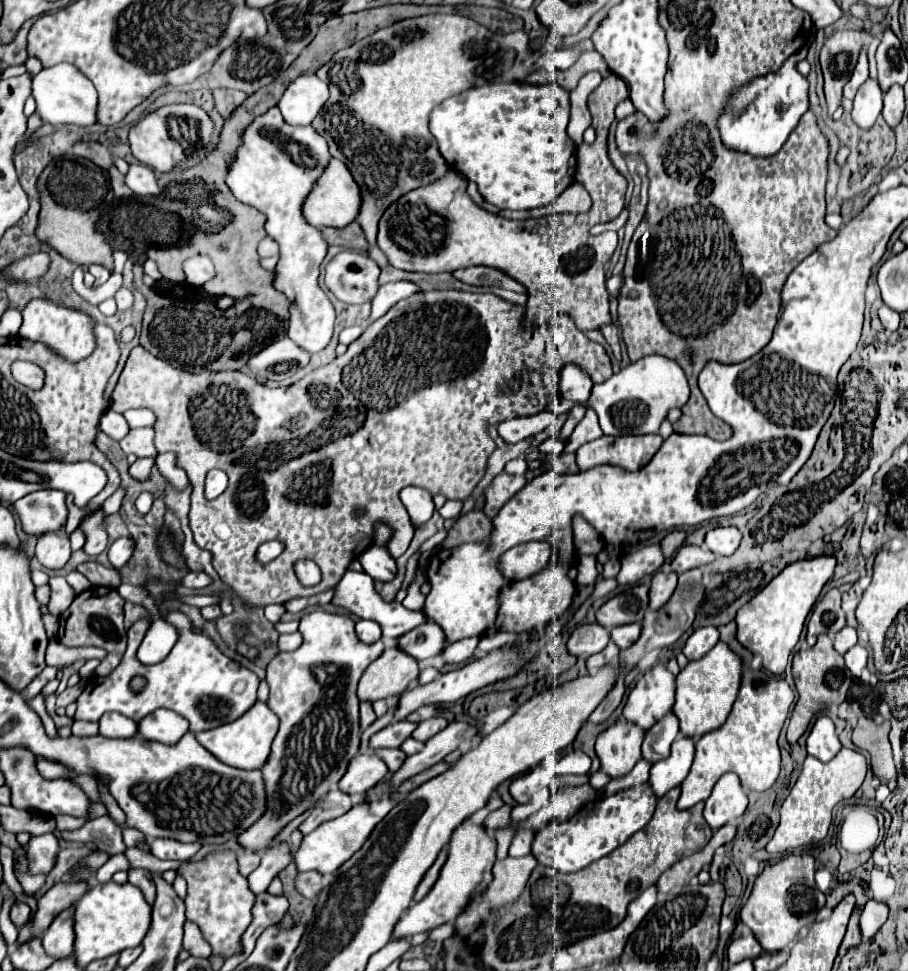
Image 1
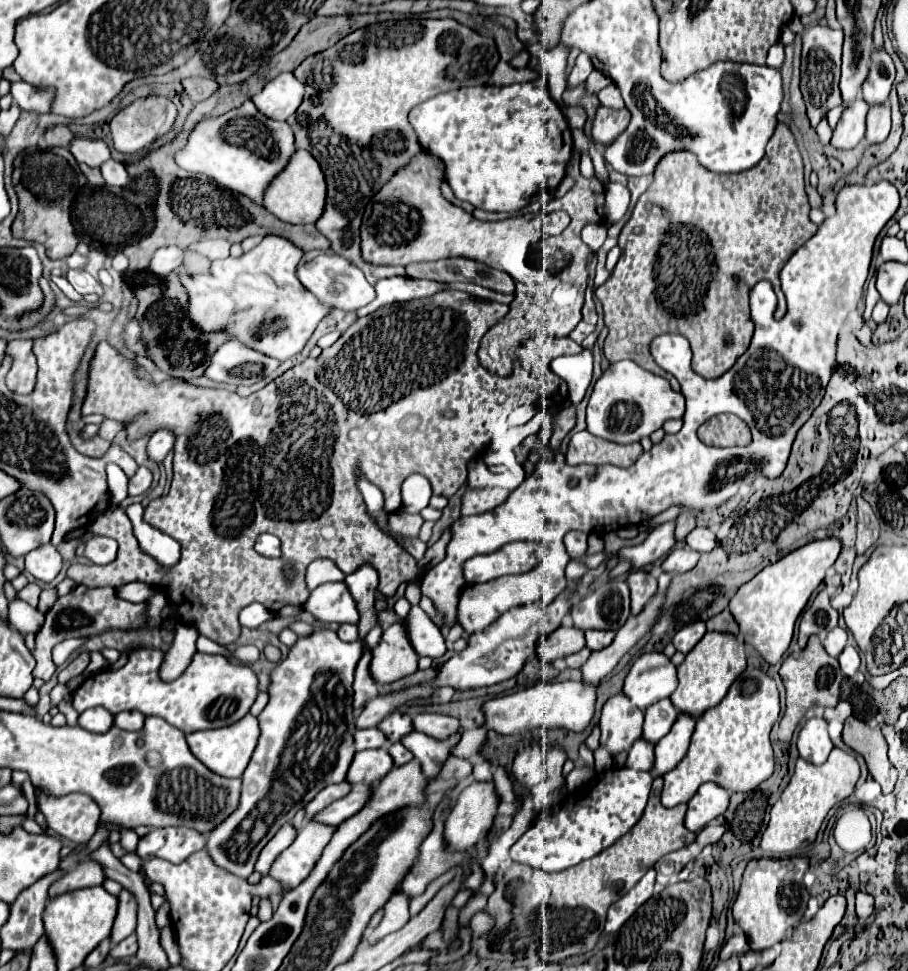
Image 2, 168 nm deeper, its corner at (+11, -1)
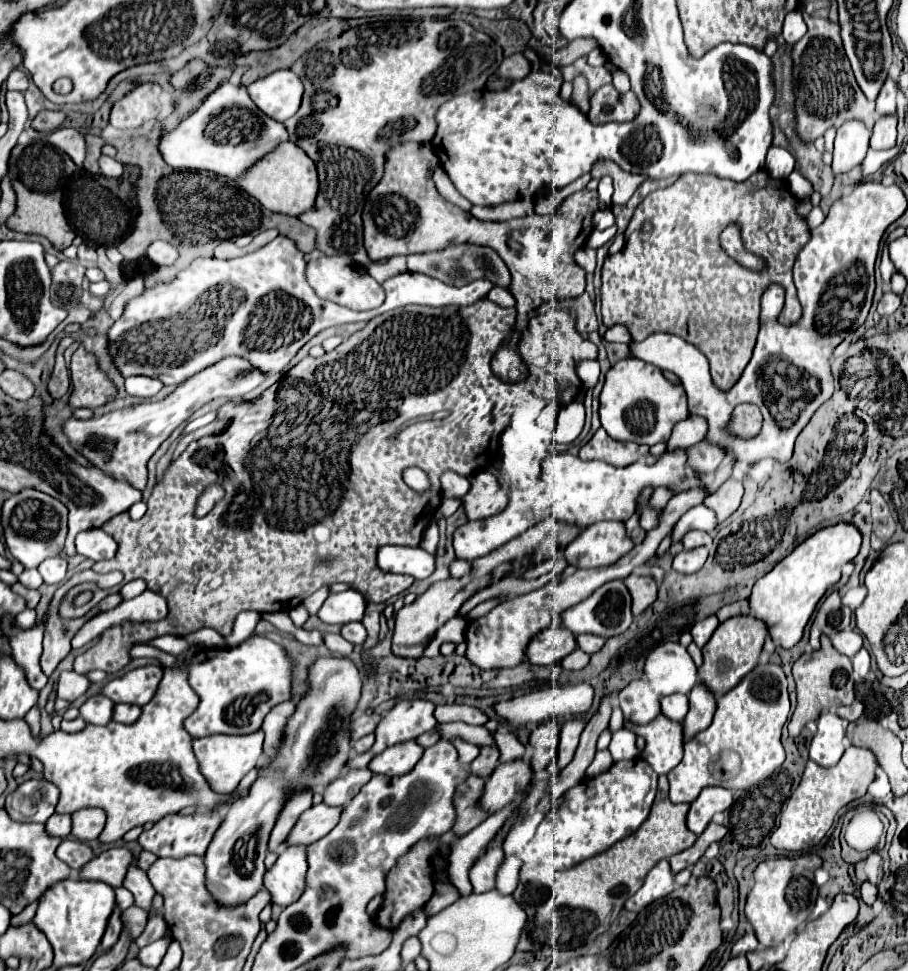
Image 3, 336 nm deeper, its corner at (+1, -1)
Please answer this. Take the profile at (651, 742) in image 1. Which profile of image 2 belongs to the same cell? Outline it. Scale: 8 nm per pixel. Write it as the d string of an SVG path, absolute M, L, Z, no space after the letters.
M663 699L655 705L651 705L651 709L647 709L645 713L645 723L643 723L643 737L647 737L647 741L651 741L651 745L659 743L661 737L665 737L675 719L677 719L677 709L671 705L669 699Z

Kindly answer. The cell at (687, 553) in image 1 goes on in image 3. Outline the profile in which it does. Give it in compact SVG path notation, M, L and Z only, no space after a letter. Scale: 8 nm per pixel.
M695 547L691 551L681 551L673 559L673 569L679 573L695 573L703 567L707 559L707 547Z

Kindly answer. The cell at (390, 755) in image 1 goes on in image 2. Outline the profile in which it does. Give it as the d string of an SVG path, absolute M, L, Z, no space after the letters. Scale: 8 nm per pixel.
M393 743L393 745L389 745L389 747L387 747L387 753L393 757L395 767L405 765L407 761L411 761L411 759L413 759L411 751L409 751L409 749L405 749L401 743Z

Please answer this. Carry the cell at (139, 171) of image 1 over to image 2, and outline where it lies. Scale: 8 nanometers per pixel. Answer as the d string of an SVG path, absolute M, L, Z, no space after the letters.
M109 159L107 163L103 163L101 173L103 173L105 183L111 185L111 187L127 187L131 183L131 177L129 177L125 165L123 163L117 163L113 159Z

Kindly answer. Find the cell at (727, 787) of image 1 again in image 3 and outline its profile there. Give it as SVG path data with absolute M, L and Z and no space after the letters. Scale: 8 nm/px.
M705 787L701 789L699 797L691 803L691 809L687 813L687 829L699 835L711 821L715 813L721 813L729 809L733 803L731 791L723 787Z

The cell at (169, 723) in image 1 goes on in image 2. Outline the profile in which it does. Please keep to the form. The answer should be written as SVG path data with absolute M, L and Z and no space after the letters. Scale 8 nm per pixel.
M127 711L127 713L119 713L115 717L115 725L119 729L125 729L125 731L141 731L143 725L145 725L145 715L139 713L139 711Z

